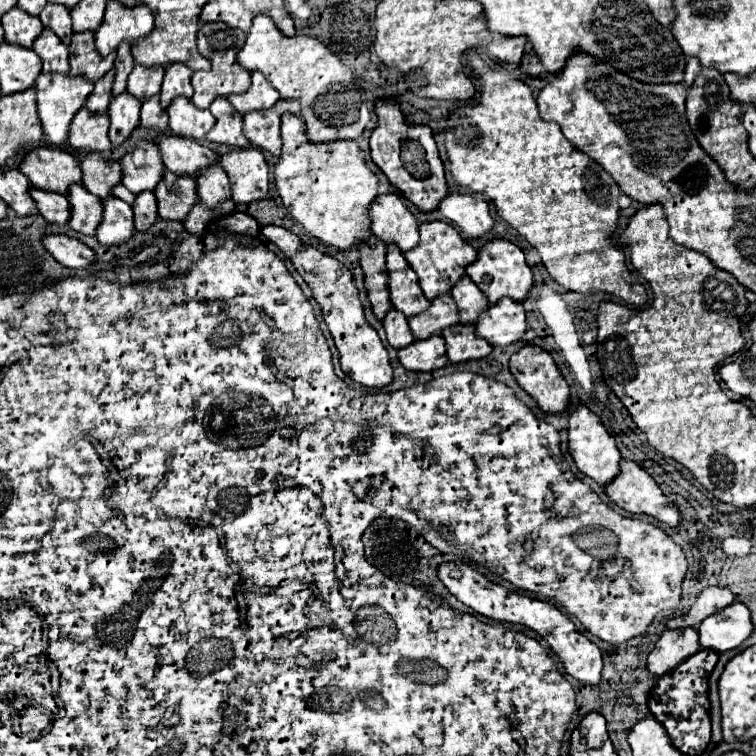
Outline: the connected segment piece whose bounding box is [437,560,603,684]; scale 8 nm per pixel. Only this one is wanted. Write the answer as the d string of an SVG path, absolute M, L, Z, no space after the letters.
M461 560L441 562L439 568L437 568L437 576L457 600L461 600L465 606L473 608L477 614L493 618L493 620L501 620L501 622L523 624L523 626L535 630L553 648L553 652L559 656L567 674L571 674L573 678L577 678L583 684L599 684L601 668L603 668L601 650L585 634L581 634L575 628L575 624L559 608L555 608L555 604L543 602L543 600L533 600L529 596L507 590L499 584L493 584L481 572L473 570L469 564L461 562Z

